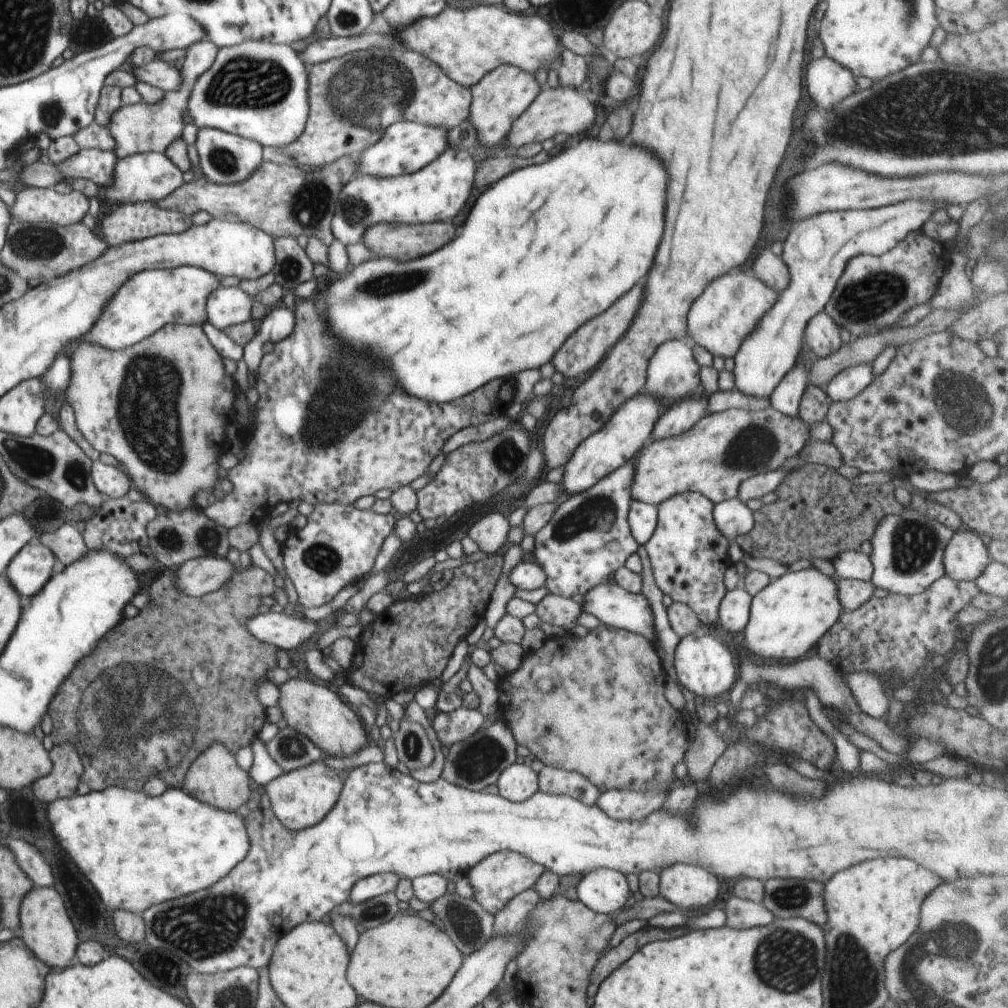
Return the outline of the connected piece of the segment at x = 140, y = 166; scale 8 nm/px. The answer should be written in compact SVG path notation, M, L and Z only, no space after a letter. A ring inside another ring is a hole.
M142 152L141 154L132 154L122 160L118 159L114 168L114 182L112 186L98 188L98 194L102 196L102 212L108 212L122 204L135 204L138 202L157 202L166 198L180 188L184 183L183 173L165 154L160 152Z

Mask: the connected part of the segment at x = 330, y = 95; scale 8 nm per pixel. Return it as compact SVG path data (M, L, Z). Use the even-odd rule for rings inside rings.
M408 48L349 53L344 57L318 62L308 72L310 113L304 132L288 146L264 148L264 160L276 162L276 165L324 167L343 157L359 156L360 152L364 152L384 136L390 124L398 121L412 121L449 130L460 126L469 118L470 87L452 80L432 58Z

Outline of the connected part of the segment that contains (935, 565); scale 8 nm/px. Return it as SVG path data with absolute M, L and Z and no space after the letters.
M904 507L900 516L880 520L871 538L873 565L872 584L894 595L915 596L924 593L944 574L944 548L955 532L914 508Z

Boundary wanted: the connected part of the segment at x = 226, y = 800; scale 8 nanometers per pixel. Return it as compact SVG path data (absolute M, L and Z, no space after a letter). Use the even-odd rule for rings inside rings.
M212 742L200 756L192 762L185 775L183 790L200 802L226 810L226 812L244 812L246 802L250 800L251 789L247 772L242 770L236 761L232 749L222 742Z

